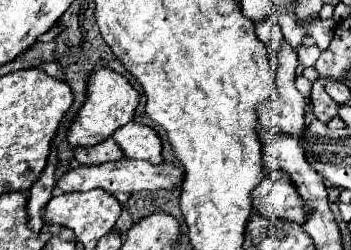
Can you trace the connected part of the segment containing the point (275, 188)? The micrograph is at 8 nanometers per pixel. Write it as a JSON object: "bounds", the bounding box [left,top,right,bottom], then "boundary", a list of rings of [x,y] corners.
{"bounds":[251,174,303,224],"boundary":[[[267,174],[251,196],[255,210],[269,220],[279,218],[297,224],[303,220],[303,210],[299,210],[299,198],[295,198],[295,190],[287,186],[287,178],[283,178],[283,174]]]}

